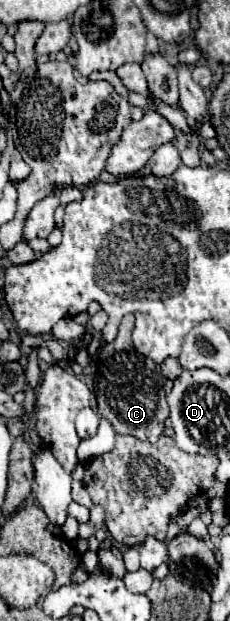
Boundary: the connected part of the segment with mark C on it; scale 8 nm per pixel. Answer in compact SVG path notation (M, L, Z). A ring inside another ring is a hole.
M125 315L119 325L119 335L113 343L101 347L99 367L95 375L95 395L97 395L97 411L105 417L117 433L133 435L137 439L147 439L155 443L163 433L163 421L169 417L169 405L165 401L165 377L157 363L137 353L131 341L133 333L133 315Z

